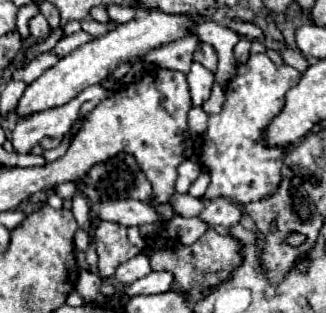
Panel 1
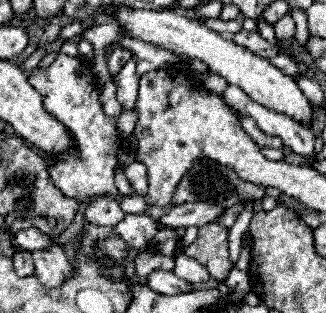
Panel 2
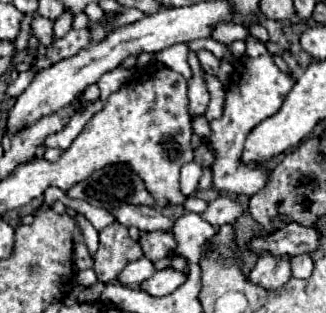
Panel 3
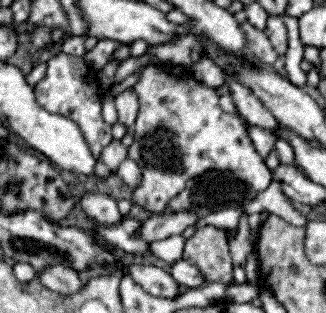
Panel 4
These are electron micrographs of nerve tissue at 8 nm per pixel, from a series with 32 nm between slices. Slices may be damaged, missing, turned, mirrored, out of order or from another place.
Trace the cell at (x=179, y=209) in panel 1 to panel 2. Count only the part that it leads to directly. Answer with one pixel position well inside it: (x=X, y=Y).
(x=133, y=205)

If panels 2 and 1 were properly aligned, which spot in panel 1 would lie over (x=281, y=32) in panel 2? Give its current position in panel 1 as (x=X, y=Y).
(x=44, y=32)

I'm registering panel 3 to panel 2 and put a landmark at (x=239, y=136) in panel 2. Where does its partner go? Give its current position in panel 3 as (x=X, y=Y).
(x=86, y=136)

